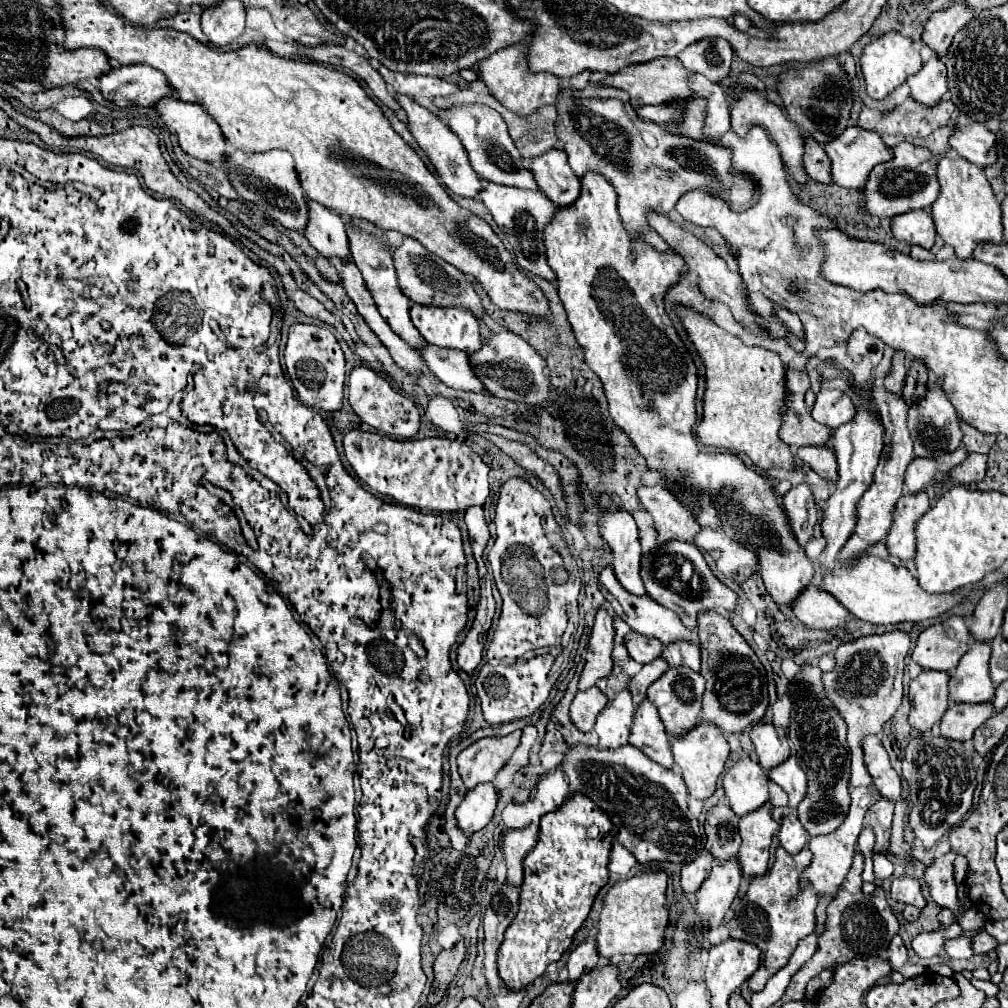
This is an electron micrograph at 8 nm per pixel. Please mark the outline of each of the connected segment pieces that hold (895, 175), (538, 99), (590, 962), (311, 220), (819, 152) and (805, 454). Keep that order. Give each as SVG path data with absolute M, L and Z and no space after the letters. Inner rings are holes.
M900 143L894 147L894 159L888 163L878 165L866 183L866 189L862 191L864 195L864 209L866 213L874 217L894 217L902 215L912 209L928 209L938 193L938 177L936 177L936 165L940 161L940 155L932 153L926 147L916 147L912 143Z
M516 43L510 47L504 47L502 51L492 53L484 63L478 65L478 75L486 83L488 93L494 95L504 107L518 115L532 115L540 105L556 103L556 97L560 93L560 77L552 73L532 73L528 69L528 45Z
M588 937L570 953L570 959L568 959L568 965L566 965L570 981L580 979L580 975L584 975L584 971L590 971L592 967L596 967L596 963L600 959L596 949L598 949L596 939Z
M308 199L308 223L304 227L304 237L316 251L320 251L328 259L350 259L348 237L342 217L312 199Z
M810 137L806 139L804 167L806 167L806 173L810 175L810 179L814 179L818 183L824 183L824 185L830 185L832 183L832 175L830 175L832 163L830 163L830 157L822 149L822 145L816 143Z
M830 445L798 447L798 457L806 461L820 477L836 483L836 455Z

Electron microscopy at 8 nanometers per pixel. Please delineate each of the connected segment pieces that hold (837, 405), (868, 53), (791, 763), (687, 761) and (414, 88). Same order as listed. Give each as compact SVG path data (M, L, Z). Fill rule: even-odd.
M820 389L812 407L812 419L826 427L840 427L856 415L856 407L848 393L838 389Z
M886 33L862 49L860 69L866 81L866 93L872 99L888 97L896 87L900 87L910 75L916 75L922 67L920 53L912 47L912 41L900 33Z
M790 755L786 761L776 765L768 773L768 777L788 793L790 807L798 807L798 803L800 803L800 799L804 797L804 791L806 791L806 775L800 769L796 757Z
M698 721L696 727L692 727L690 731L672 737L672 755L674 755L674 763L680 767L684 783L688 787L688 793L694 799L708 799L714 789L716 789L716 781L720 777L720 773L724 771L724 765L728 761L730 755L730 747L726 741L726 735L722 733L720 727L716 727L714 723L708 721Z
M380 67L378 73L384 77L384 81L400 95L408 95L408 97L426 97L426 99L434 99L434 97L446 97L452 93L458 93L458 85L448 83L444 79L436 79L436 77L422 77L422 75L404 75L398 71L390 71L386 67Z

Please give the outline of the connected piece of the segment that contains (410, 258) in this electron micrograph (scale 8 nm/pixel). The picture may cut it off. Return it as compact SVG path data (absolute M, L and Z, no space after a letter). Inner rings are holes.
M404 237L404 243L400 249L394 251L394 267L398 273L398 283L402 293L416 305L432 305L432 307L458 307L470 311L478 321L480 327L484 327L482 317L486 315L486 309L482 305L482 299L474 291L474 283L470 277L466 277L462 271L458 271L454 265L446 263L438 255L424 249L416 239Z

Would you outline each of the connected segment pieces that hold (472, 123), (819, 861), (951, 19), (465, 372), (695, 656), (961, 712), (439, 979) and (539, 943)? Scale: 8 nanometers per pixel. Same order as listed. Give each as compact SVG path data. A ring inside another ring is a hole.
M466 105L466 107L452 107L448 111L436 109L434 111L462 141L470 163L478 177L500 183L500 185L510 185L510 187L520 187L520 189L538 189L532 171L522 163L522 155L518 153L516 145L512 143L506 123L502 121L500 113L486 105Z
M852 787L850 789L850 797L852 797L852 803L850 803L850 811L844 819L844 823L828 833L828 835L820 835L820 837L812 837L808 847L810 851L814 853L814 859L812 859L812 865L808 867L808 871L804 871L804 881L802 883L804 887L806 885L812 885L816 893L828 893L828 895L836 895L840 883L844 881L844 875L848 873L850 865L852 865L852 857L854 857L854 847L856 847L856 841L858 841L858 835L862 831L862 819L866 815L866 811L880 799L880 795L876 795L876 791L872 791L870 787Z
M956 3L946 11L938 11L924 23L922 41L932 47L938 57L944 57L956 31L960 31L972 17L972 11L968 11L964 3Z
M428 345L428 351L422 355L424 365L448 387L460 389L460 391L472 391L472 393L484 393L490 395L484 387L484 383L474 375L472 365L468 363L468 355L462 351L448 351L442 347Z
M690 641L668 643L664 645L662 655L664 659L668 659L672 667L676 667L676 663L686 663L694 671L700 671L700 647L696 643L690 643Z
M992 701L988 703L950 703L944 717L942 717L942 723L940 723L940 729L942 729L942 735L948 737L948 739L958 739L958 741L968 741L972 739L974 731L986 721L992 717Z
M460 939L452 949L448 951L442 951L436 961L434 961L434 983L432 983L432 989L428 993L428 1005L436 1005L442 1001L450 981L454 979L462 959L464 959L464 953L466 953L466 947L464 947L464 941Z
M582 795L570 797L556 813L540 819L538 845L524 859L520 909L506 929L498 951L498 975L506 989L526 989L550 963L560 961L562 953L568 951L574 933L588 917L598 891L608 883L608 857L614 835L616 829L608 815ZM590 825L598 825L598 839L586 835Z

